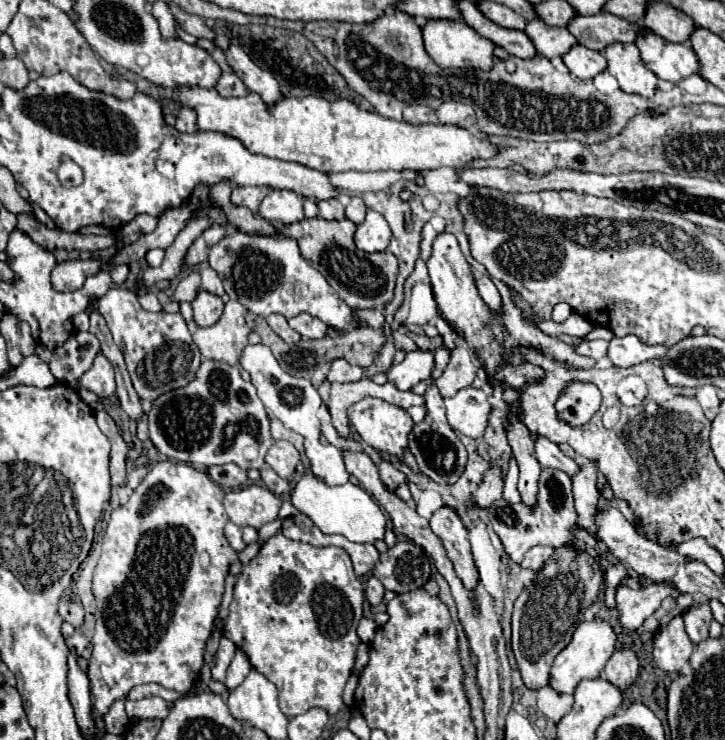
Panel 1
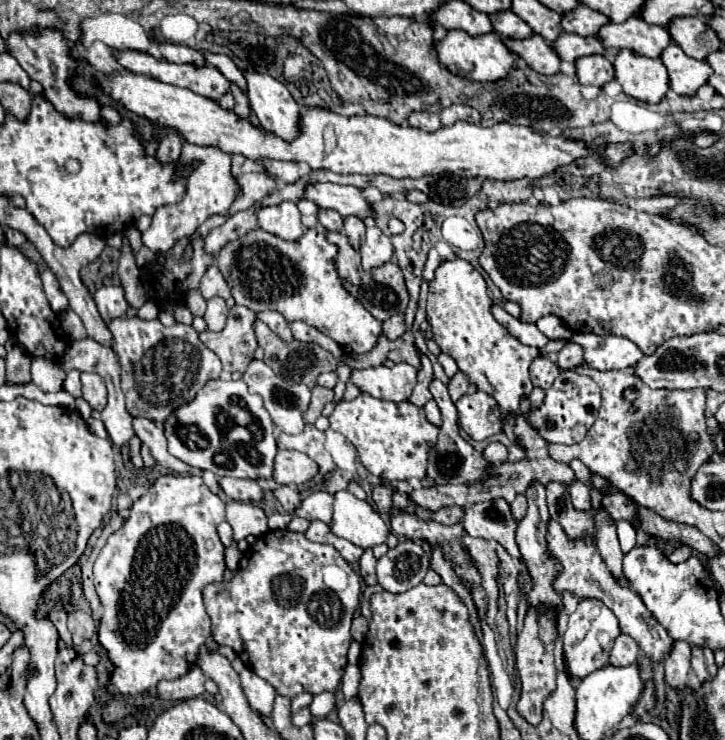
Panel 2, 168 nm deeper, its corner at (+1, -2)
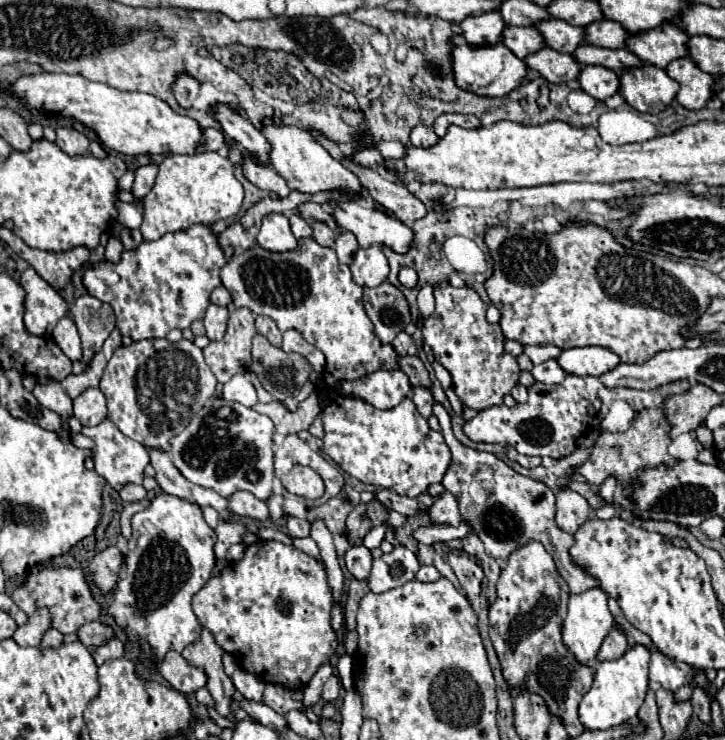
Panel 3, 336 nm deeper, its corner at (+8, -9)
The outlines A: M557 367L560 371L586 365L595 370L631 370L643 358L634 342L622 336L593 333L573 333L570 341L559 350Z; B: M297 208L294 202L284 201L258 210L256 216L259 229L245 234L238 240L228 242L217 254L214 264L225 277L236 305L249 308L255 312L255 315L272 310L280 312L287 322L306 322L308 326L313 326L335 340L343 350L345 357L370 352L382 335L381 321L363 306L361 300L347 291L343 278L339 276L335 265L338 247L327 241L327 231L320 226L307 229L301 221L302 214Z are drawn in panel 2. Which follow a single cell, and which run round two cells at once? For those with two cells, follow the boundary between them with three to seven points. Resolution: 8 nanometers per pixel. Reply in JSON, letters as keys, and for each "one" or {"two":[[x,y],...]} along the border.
{"A":{"two":[[570,341],[573,341],[582,350],[584,364]]},"B":{"two":[[260,227],[289,241],[298,239],[307,229]]}}

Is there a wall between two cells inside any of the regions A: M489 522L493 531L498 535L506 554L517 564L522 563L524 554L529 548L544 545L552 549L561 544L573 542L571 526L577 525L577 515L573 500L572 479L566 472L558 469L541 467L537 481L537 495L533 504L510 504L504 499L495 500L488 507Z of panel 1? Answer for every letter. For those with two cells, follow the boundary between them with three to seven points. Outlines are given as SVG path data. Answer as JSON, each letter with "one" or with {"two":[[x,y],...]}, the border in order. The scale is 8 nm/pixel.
{"A":"one"}

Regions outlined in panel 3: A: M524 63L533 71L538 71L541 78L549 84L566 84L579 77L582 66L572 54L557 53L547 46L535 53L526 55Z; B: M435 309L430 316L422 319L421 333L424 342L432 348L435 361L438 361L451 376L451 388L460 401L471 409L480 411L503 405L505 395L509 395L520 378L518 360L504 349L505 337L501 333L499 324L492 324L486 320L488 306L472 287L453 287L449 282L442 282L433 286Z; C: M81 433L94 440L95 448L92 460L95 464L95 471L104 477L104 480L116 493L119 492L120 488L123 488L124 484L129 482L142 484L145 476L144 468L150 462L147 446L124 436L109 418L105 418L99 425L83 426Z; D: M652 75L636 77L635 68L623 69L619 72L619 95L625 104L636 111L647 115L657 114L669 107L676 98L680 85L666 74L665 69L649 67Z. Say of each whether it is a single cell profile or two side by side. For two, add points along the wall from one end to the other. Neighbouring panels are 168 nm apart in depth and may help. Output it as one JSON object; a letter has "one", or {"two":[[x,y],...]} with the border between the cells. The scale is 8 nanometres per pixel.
{"A":"one","B":"one","C":"one","D":"one"}

